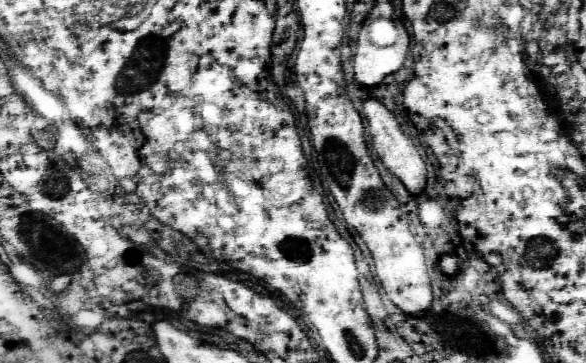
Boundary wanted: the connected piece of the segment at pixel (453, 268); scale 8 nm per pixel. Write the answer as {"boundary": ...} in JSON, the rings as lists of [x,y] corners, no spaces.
{"boundary":[[[443,254],[441,256],[441,262],[439,262],[441,270],[447,274],[447,276],[453,276],[459,272],[459,266],[461,266],[461,260],[457,256],[451,256],[451,254]]]}

